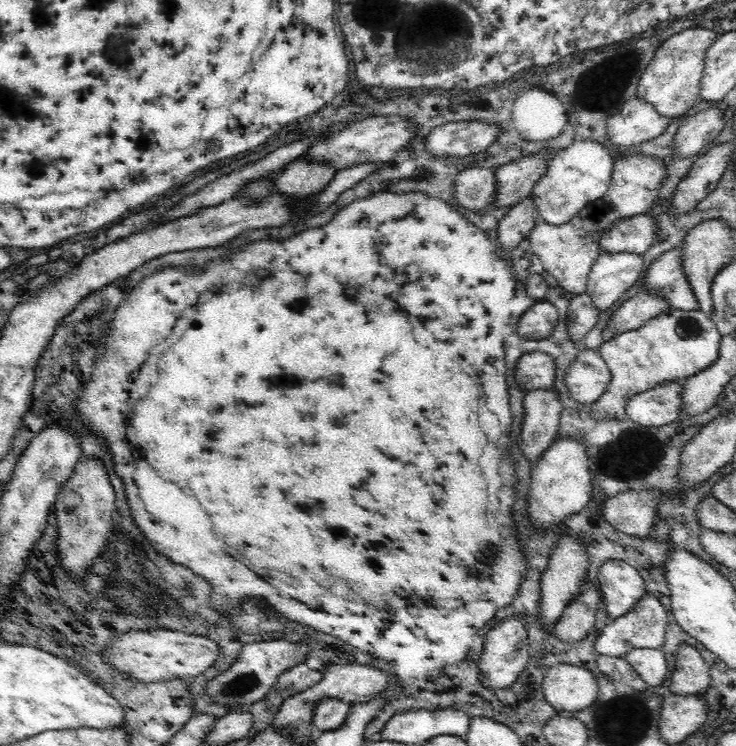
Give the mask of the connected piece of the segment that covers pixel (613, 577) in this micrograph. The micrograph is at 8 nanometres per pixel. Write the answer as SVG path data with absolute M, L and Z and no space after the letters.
M610 559L604 562L598 569L597 578L600 602L604 604L608 618L614 619L626 614L644 596L645 586L640 573L622 560Z

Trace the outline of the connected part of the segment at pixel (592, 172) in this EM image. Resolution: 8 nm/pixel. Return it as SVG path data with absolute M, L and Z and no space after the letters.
M576 141L568 148L558 150L546 164L546 172L530 190L530 199L536 207L536 220L554 226L570 222L588 203L601 199L608 190L612 176L612 157L600 143Z

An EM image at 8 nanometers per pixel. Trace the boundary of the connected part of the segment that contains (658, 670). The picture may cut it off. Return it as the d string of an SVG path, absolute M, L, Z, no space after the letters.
M632 648L624 657L648 687L658 688L664 684L668 669L665 654L661 649Z

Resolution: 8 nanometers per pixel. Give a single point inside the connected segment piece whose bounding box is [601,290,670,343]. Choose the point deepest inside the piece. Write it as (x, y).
(632, 313)

